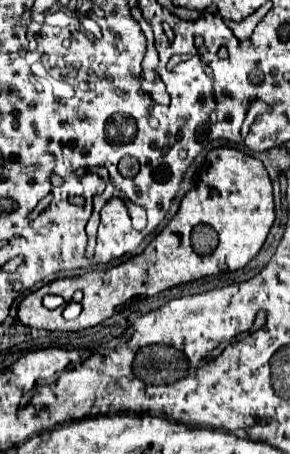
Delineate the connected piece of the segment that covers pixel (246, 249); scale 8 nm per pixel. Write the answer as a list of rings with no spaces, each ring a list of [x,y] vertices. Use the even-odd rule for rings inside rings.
[[[214,148],[206,156],[208,168],[200,174],[200,180],[180,200],[176,216],[164,226],[164,230],[146,246],[146,250],[106,272],[86,272],[76,278],[58,278],[40,290],[28,294],[18,308],[18,320],[28,328],[44,328],[49,331],[81,331],[96,326],[112,314],[125,309],[126,303],[135,297],[151,297],[178,284],[198,280],[202,276],[220,274],[224,270],[244,268],[262,248],[270,226],[274,222],[272,184],[264,164],[236,148]],[[196,224],[210,224],[218,232],[218,248],[212,254],[200,256],[190,246],[190,232]],[[76,290],[84,292],[82,312],[76,320],[62,316],[64,306],[48,310],[42,304],[46,294],[58,294],[70,298]]]

